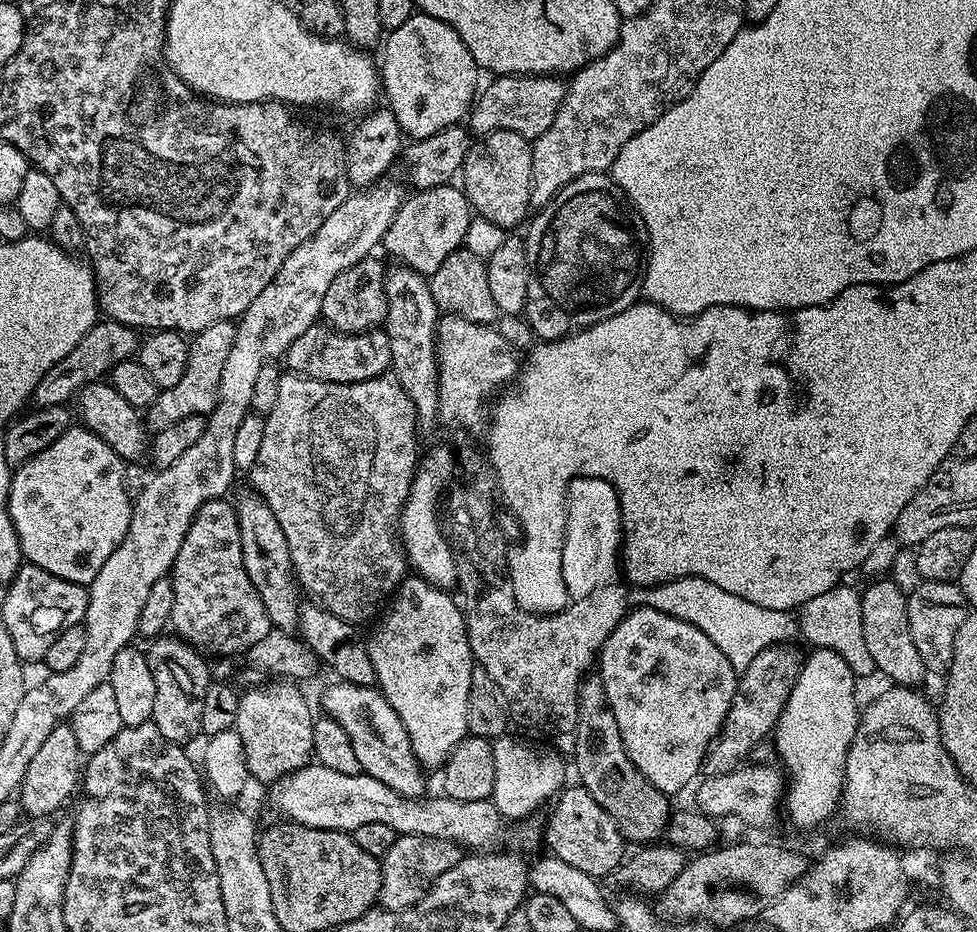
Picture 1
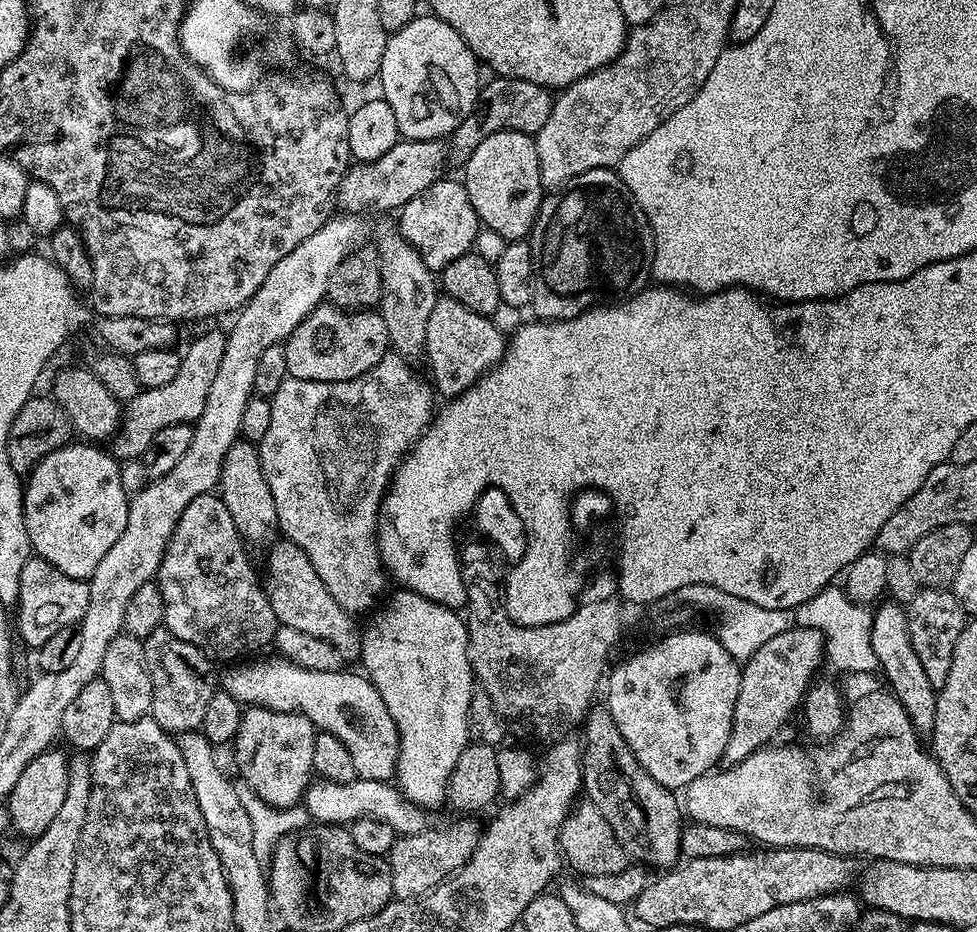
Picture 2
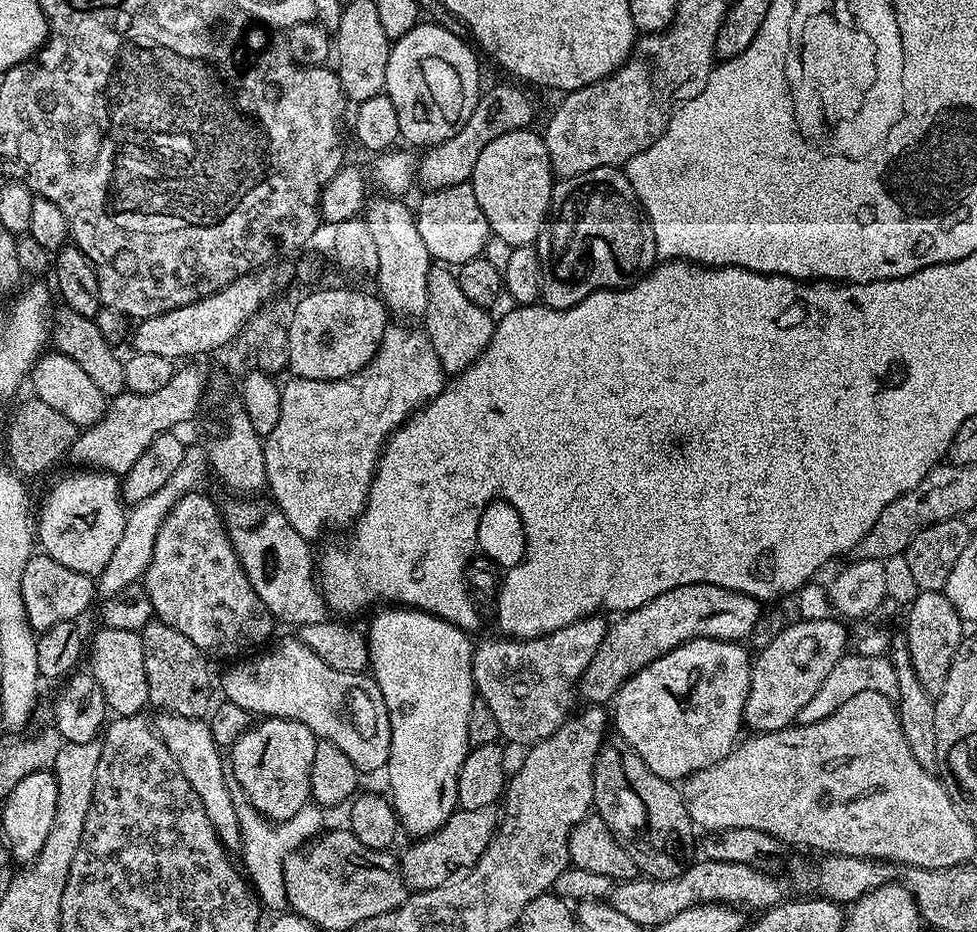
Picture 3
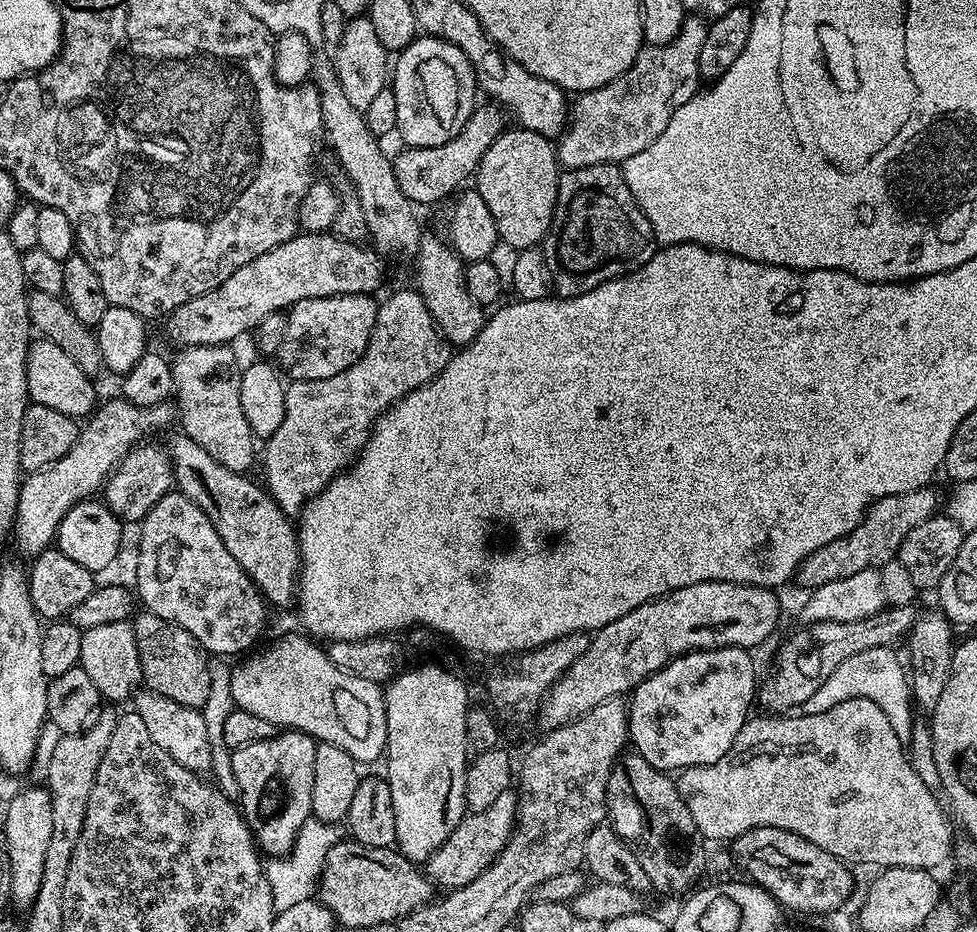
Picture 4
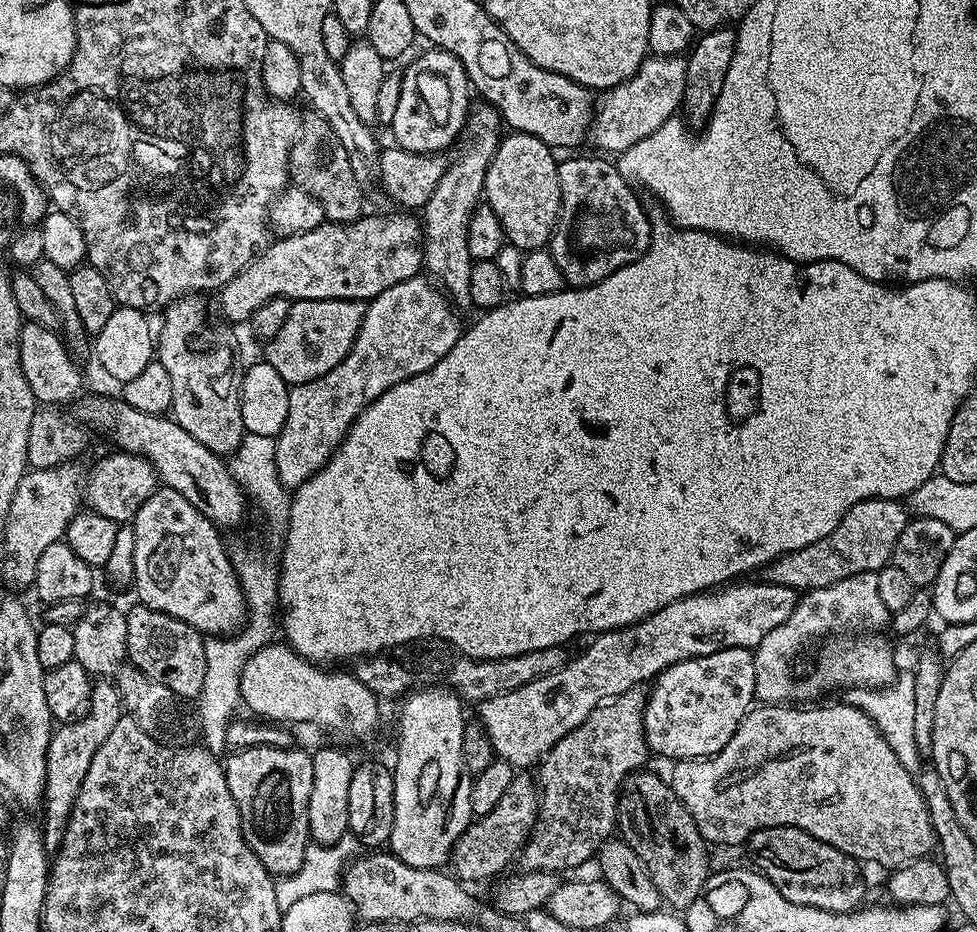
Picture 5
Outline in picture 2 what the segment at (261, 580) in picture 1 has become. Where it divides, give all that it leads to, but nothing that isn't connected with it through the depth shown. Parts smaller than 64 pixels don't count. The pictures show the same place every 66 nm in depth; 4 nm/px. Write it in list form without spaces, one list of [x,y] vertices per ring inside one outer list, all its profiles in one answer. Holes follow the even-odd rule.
[[[237,442],[230,446],[220,475],[218,495],[222,502],[226,502],[226,510],[230,510],[230,518],[234,518],[238,534],[249,545],[260,544],[268,539],[271,541],[277,535],[274,494],[270,494],[270,486],[266,486],[266,478],[260,469],[260,453],[255,443]]]

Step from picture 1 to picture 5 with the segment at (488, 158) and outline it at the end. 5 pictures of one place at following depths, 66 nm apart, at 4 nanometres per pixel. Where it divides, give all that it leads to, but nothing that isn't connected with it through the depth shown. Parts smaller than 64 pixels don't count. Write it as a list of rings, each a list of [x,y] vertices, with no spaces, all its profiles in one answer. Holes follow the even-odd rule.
[[[512,132],[500,141],[498,150],[486,170],[483,199],[498,214],[507,243],[525,250],[544,248],[560,216],[558,160],[553,149],[525,132]]]

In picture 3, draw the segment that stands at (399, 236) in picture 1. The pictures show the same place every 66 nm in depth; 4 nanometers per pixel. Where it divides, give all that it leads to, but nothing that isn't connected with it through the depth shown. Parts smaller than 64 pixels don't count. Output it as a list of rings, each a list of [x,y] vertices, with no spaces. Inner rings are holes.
[[[471,183],[428,190],[423,195],[420,205],[414,208],[416,229],[433,261],[444,266],[459,266],[481,259],[486,242],[493,235],[486,214],[482,214],[482,206],[478,206],[478,198],[474,198]]]

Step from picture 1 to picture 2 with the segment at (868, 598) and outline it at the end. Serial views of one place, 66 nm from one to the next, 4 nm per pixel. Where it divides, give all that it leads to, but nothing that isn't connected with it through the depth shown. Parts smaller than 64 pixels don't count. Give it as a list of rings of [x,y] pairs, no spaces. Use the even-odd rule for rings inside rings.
[[[895,602],[887,603],[881,603],[872,613],[873,629],[870,639],[879,664],[879,671],[884,680],[888,679],[887,687],[892,695],[898,698],[898,702],[902,702],[902,706],[917,732],[930,734],[934,730],[938,690],[932,685],[930,678],[926,678],[926,670],[923,669],[918,654],[914,654],[914,646],[910,642],[910,626],[905,605]]]

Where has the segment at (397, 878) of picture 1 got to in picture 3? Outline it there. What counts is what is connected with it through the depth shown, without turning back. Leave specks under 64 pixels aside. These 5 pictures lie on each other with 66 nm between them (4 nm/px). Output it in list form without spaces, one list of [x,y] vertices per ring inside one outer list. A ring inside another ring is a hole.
[[[495,807],[482,810],[455,811],[440,829],[429,836],[413,839],[404,853],[399,853],[400,873],[404,883],[413,893],[434,890],[438,886],[449,883],[453,878],[474,867],[478,858],[488,849],[492,837],[498,827],[498,812]]]

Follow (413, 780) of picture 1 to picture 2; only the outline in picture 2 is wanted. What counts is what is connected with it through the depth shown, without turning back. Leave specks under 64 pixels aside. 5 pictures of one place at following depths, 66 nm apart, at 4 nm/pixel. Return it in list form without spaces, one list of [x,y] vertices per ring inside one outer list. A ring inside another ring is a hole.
[[[273,657],[225,667],[221,689],[242,706],[303,713],[319,731],[334,734],[346,746],[359,779],[389,781],[395,775],[399,732],[372,681],[361,673],[306,670],[284,657]]]

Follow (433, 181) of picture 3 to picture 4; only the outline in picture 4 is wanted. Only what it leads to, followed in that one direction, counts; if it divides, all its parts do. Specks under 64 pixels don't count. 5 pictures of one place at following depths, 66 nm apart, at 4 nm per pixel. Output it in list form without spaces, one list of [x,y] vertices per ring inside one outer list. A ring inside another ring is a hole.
[[[480,102],[472,109],[472,116],[466,122],[464,130],[450,138],[450,142],[425,148],[405,147],[404,152],[398,153],[392,160],[394,178],[402,194],[406,194],[406,198],[411,200],[413,205],[421,206],[420,204],[436,204],[444,199],[447,201],[453,193],[463,189],[467,185],[464,183],[467,180],[469,183],[475,177],[476,168],[482,162],[482,154],[486,154],[486,150],[490,150],[492,143],[506,130],[504,116],[506,120],[506,112],[501,105],[495,102]]]

